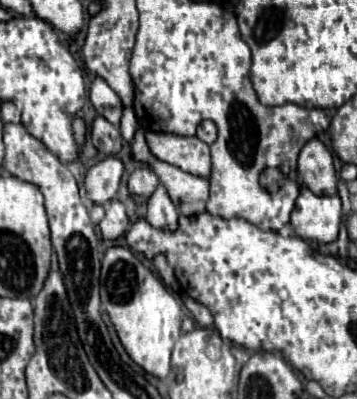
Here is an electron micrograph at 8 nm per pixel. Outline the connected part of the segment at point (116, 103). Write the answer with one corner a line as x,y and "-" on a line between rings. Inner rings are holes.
96,77
96,81
92,83
92,87
90,87
90,101
96,107
98,115
106,117
116,127
120,125
120,117
122,117
124,105
122,105
120,97
112,91
112,87
104,79

